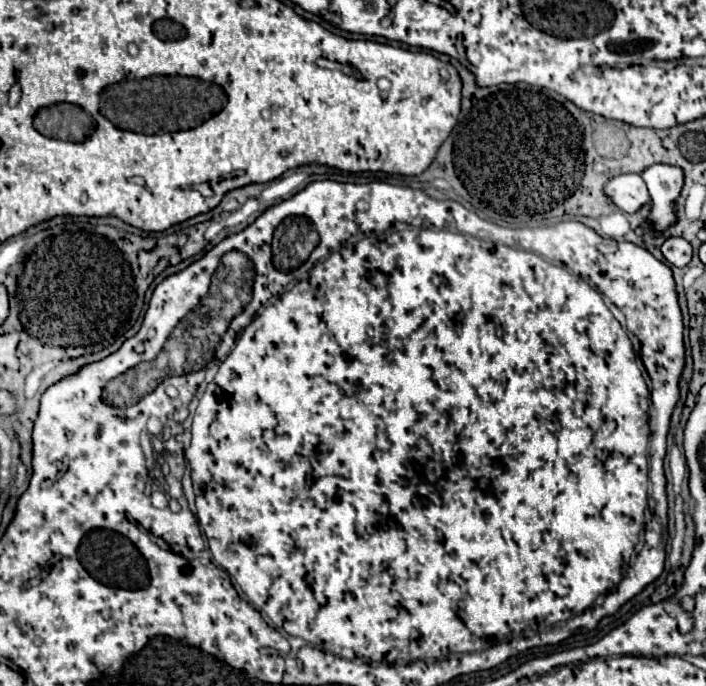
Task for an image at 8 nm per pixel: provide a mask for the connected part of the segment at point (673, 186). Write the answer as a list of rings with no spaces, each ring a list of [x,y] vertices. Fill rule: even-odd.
[[[655,164],[647,168],[641,176],[651,194],[651,222],[655,224],[657,232],[663,232],[677,220],[673,212],[673,202],[681,192],[683,172],[675,166]]]

